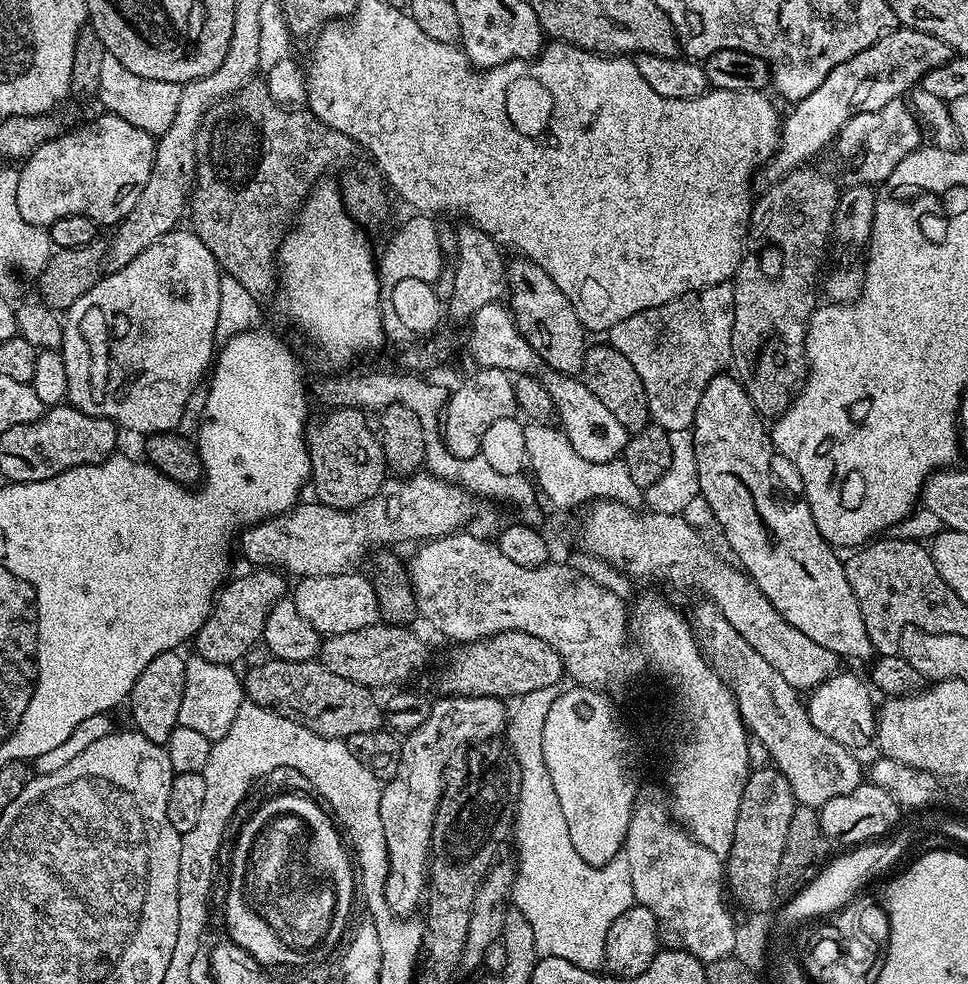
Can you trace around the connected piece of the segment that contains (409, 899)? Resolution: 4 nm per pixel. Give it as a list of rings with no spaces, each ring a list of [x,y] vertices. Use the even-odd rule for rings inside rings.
[[[444,696],[437,699],[430,710],[430,718],[426,718],[426,722],[422,722],[422,726],[418,726],[418,730],[407,733],[406,739],[402,743],[402,758],[398,762],[398,774],[394,774],[392,780],[387,781],[383,785],[380,794],[380,813],[382,814],[382,834],[386,834],[386,850],[388,851],[388,877],[385,882],[385,901],[388,903],[389,910],[395,917],[408,918],[413,915],[412,912],[416,907],[421,907],[422,897],[426,892],[426,877],[430,872],[430,849],[432,847],[432,823],[436,817],[436,811],[440,805],[440,799],[444,797],[444,786],[446,777],[444,771],[448,768],[448,759],[451,758],[452,752],[456,752],[460,747],[471,746],[482,740],[490,740],[499,737],[505,731],[506,721],[508,719],[508,708],[503,699],[495,696]]]

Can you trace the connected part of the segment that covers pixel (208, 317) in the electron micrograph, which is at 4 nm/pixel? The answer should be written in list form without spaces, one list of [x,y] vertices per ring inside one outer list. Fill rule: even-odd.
[[[191,230],[180,231],[170,231],[158,242],[146,246],[146,250],[142,250],[142,254],[138,254],[127,266],[122,266],[122,270],[101,275],[100,281],[90,290],[86,290],[86,294],[82,294],[82,298],[78,298],[78,302],[74,302],[74,306],[66,310],[66,315],[62,320],[64,325],[62,351],[66,362],[66,386],[68,387],[67,403],[91,416],[111,420],[117,429],[123,431],[125,428],[128,432],[151,434],[179,429],[180,419],[183,418],[184,411],[188,408],[188,399],[191,398],[192,391],[199,386],[200,379],[202,379],[201,384],[205,379],[218,348],[216,327],[218,326],[218,294],[222,273],[216,264],[214,254],[206,250],[202,238],[198,238]]]

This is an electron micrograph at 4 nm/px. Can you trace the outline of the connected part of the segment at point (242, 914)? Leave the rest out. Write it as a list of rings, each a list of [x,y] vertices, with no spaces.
[[[286,794],[284,796],[270,799],[245,822],[242,830],[238,834],[232,852],[228,892],[224,904],[224,926],[227,932],[225,935],[229,941],[234,942],[238,946],[247,950],[247,952],[252,955],[253,959],[264,968],[268,968],[268,966],[278,966],[280,964],[296,964],[299,962],[301,956],[299,951],[285,946],[280,939],[272,935],[271,930],[267,927],[260,926],[259,921],[252,917],[251,908],[242,889],[245,882],[246,862],[248,861],[249,850],[254,840],[255,833],[259,832],[269,820],[275,818],[275,816],[292,815],[305,821],[305,827],[310,833],[306,848],[306,859],[309,863],[309,867],[313,871],[318,870],[320,873],[328,876],[331,879],[329,880],[330,887],[335,890],[336,912],[335,918],[332,920],[332,927],[328,931],[327,938],[322,940],[319,947],[309,949],[305,953],[308,961],[320,962],[326,959],[337,945],[341,945],[342,935],[348,926],[346,922],[352,910],[354,896],[356,898],[356,872],[352,863],[351,855],[340,843],[341,833],[339,832],[333,817],[315,799],[312,800],[304,796],[294,796],[292,794]]]

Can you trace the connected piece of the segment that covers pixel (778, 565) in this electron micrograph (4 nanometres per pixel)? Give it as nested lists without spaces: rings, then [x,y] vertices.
[[[732,374],[716,376],[702,390],[702,398],[698,401],[698,410],[694,414],[694,422],[690,429],[693,438],[694,461],[697,462],[697,480],[699,495],[708,503],[728,548],[733,552],[735,563],[756,584],[756,588],[786,618],[794,630],[802,630],[806,638],[818,642],[818,646],[826,646],[838,658],[844,656],[861,656],[865,662],[871,661],[874,649],[866,634],[866,626],[862,622],[862,610],[858,598],[854,598],[854,590],[850,590],[850,582],[844,573],[844,560],[837,549],[818,530],[816,519],[809,501],[779,500],[772,493],[772,456],[774,457],[769,429],[764,428],[765,421],[756,412],[750,402],[744,385]]]

